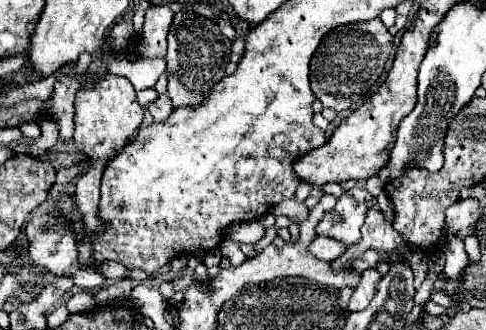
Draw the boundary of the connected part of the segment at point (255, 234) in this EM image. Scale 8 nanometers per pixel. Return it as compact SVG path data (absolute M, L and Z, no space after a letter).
M256 220L254 222L242 222L242 224L230 224L222 231L224 240L237 243L254 244L265 235L265 229Z

